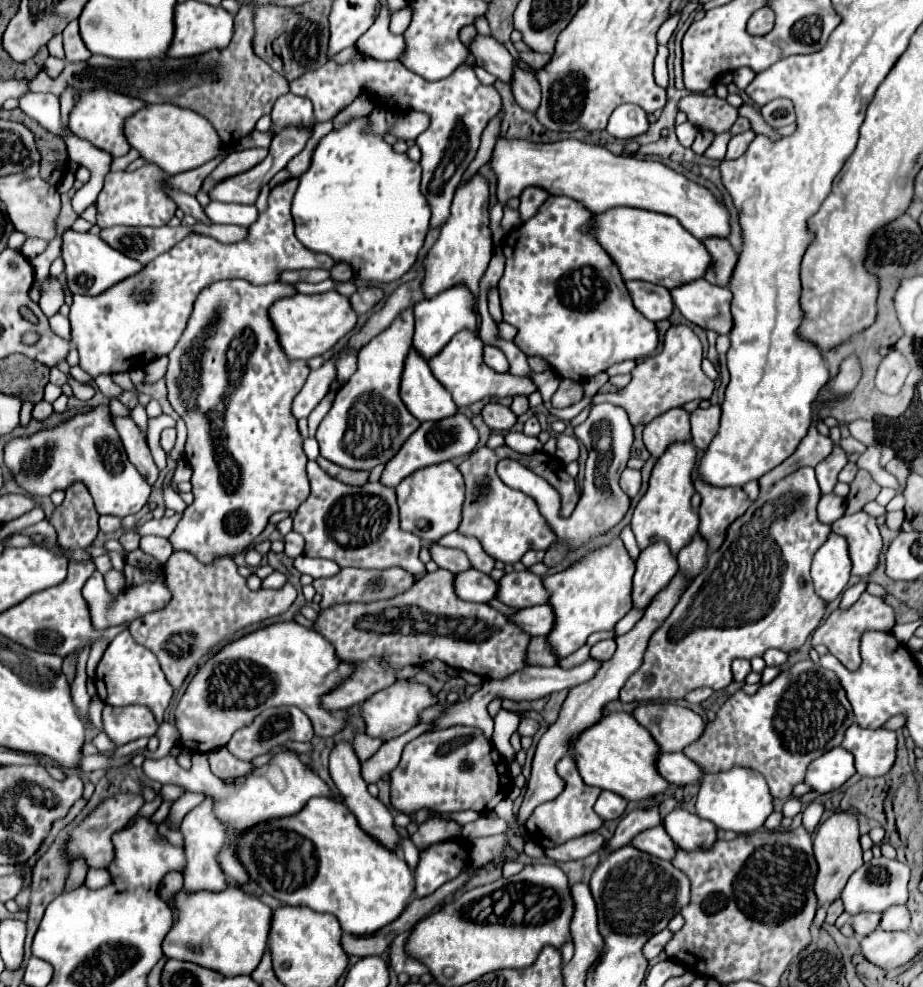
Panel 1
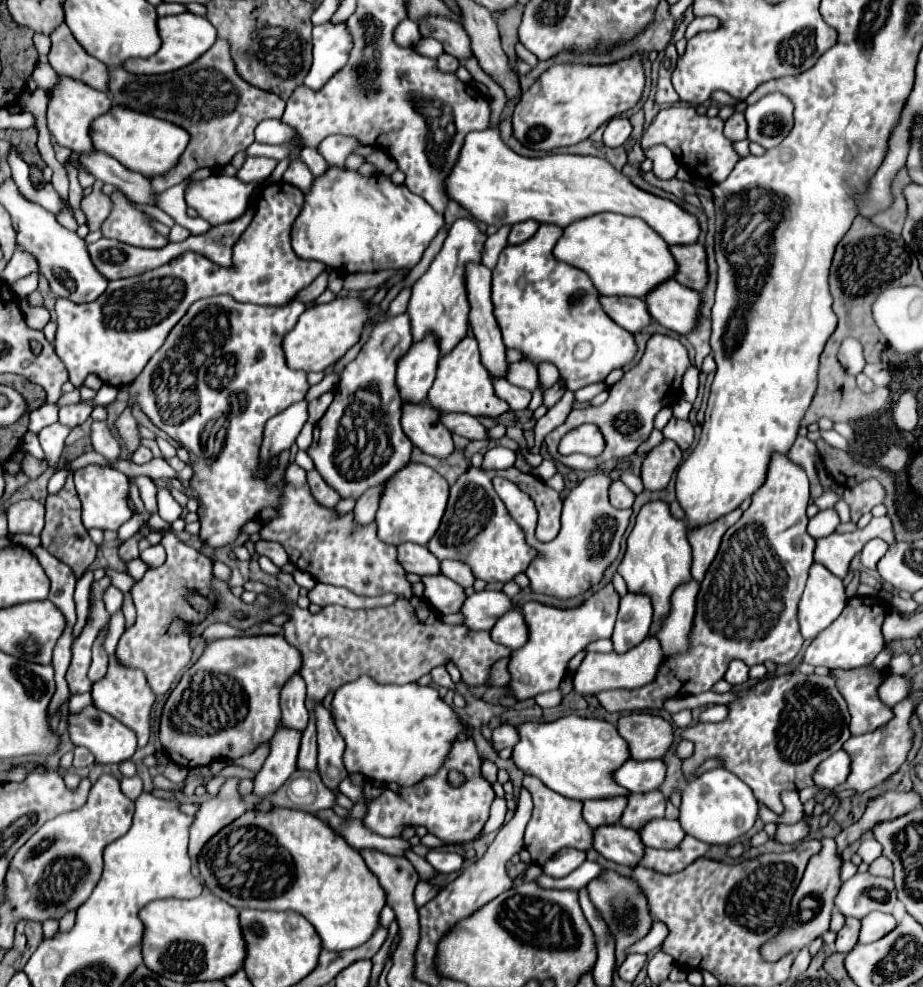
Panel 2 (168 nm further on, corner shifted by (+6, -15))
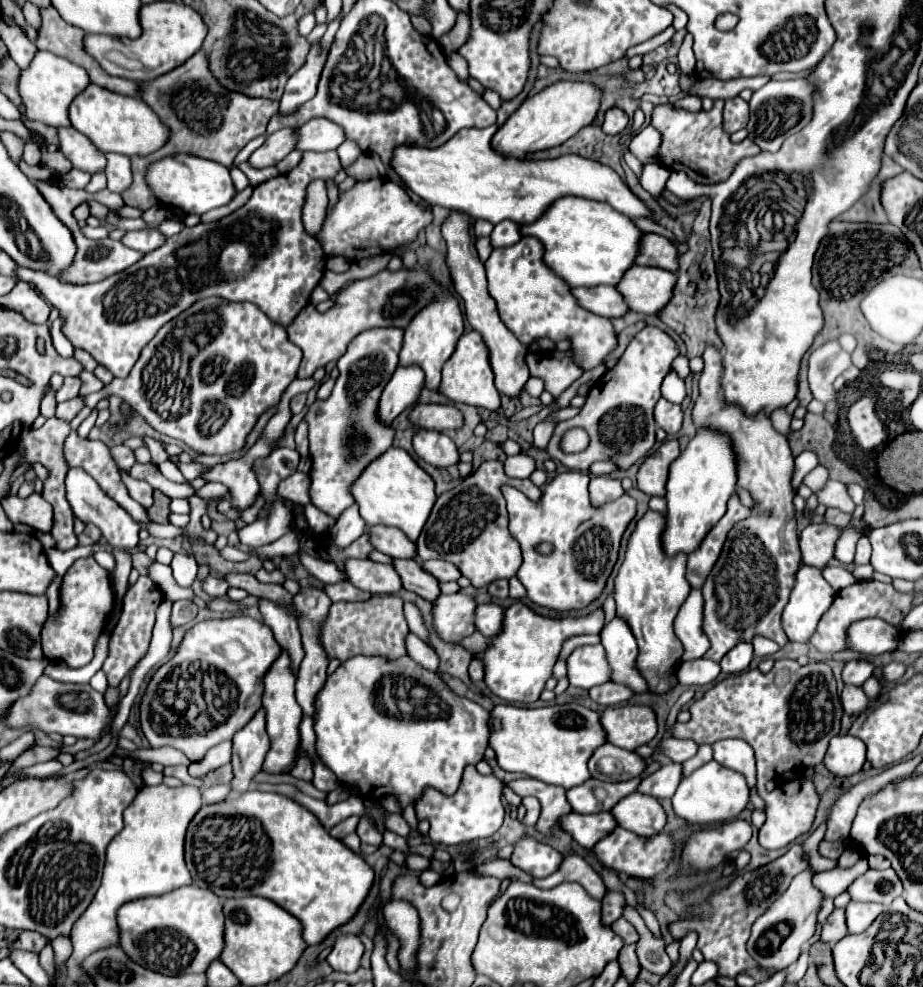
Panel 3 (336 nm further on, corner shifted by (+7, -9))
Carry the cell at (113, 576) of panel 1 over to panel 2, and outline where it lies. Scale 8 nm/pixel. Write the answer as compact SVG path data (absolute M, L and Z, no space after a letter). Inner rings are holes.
M105 631L97 637L97 641L93 645L93 663L89 667L89 679L91 679L91 683L97 683L107 673L107 653L101 647L103 637L105 637Z

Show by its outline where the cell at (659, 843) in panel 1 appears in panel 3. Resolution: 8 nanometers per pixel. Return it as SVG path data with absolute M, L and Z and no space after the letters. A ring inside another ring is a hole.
M602 811L594 815L580 815L580 813L568 813L566 819L562 819L562 829L568 831L578 845L584 849L592 849L602 837L612 833L618 827L612 813Z

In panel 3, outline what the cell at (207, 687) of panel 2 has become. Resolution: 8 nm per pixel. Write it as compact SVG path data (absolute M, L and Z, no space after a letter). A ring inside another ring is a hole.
M230 617L220 621L202 621L196 623L186 635L178 653L164 663L148 683L148 691L140 705L140 723L146 739L152 747L170 745L182 751L190 761L200 761L208 749L222 741L230 741L236 731L240 731L254 715L262 709L264 693L264 675L272 663L282 655L280 645L274 639L274 633L264 623L258 623L250 617ZM238 641L246 651L244 659L228 665L224 661L224 645Z

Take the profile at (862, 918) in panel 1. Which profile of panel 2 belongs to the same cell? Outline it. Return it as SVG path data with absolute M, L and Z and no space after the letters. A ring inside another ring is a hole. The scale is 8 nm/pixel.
M845 919L845 925L837 933L837 939L835 939L835 947L839 953L849 953L857 945L859 927L861 927L859 919Z

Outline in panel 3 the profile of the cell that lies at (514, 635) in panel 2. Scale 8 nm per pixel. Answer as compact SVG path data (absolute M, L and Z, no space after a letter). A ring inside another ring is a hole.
M490 603L490 605L478 605L478 613L476 613L476 629L492 639L496 635L502 633L502 625L504 625L504 607Z

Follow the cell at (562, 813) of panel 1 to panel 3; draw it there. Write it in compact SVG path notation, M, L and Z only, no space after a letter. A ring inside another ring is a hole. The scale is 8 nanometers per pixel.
M522 777L522 779L510 781L508 787L514 793L518 793L520 797L534 795L540 801L542 811L540 811L540 819L536 823L536 831L544 837L552 837L552 829L560 829L560 819L572 811L568 799L566 799L566 791L562 787L546 785L532 777Z

